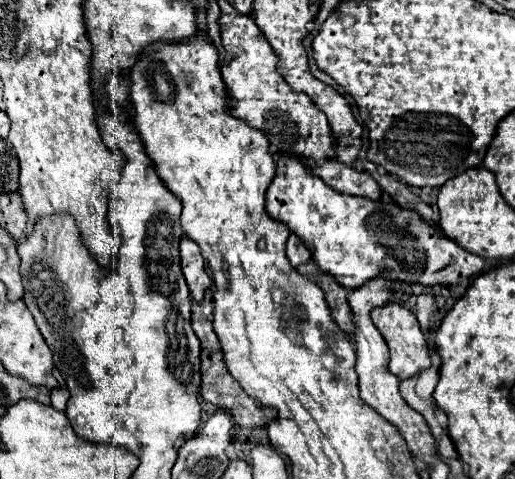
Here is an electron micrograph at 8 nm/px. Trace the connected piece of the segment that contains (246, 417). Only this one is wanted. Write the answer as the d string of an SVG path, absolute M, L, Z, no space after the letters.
M207 290L207 298L203 298L203 306L195 306L193 302L193 308L191 308L191 320L193 320L193 330L201 342L201 396L221 408L221 410L231 410L231 416L233 420L241 426L241 428L263 428L267 424L267 418L265 418L265 412L263 412L263 406L249 398L245 394L245 390L231 378L231 374L227 372L227 366L223 362L223 352L221 352L221 346L219 346L219 340L213 332L213 298L211 298L211 292Z

